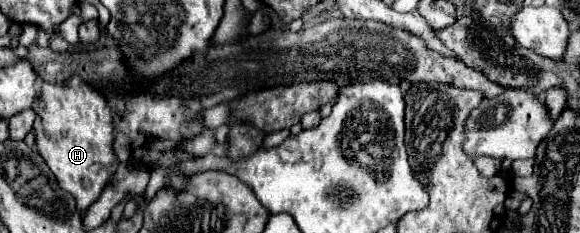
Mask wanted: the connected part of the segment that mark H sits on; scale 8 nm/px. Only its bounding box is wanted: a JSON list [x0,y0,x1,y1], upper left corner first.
[34,77,118,211]

